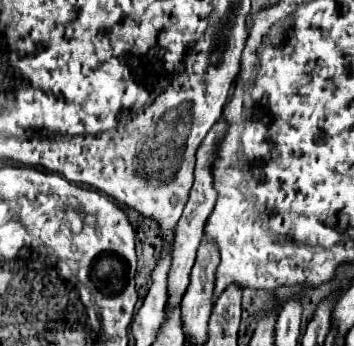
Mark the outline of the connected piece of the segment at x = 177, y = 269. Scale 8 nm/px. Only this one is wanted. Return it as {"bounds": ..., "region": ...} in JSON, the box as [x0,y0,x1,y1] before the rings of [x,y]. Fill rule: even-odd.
{"bounds":[165,119,225,311],"region":[[[219,119],[217,125],[213,125],[213,129],[207,133],[207,137],[203,139],[201,147],[197,149],[197,165],[195,165],[195,183],[191,187],[191,193],[189,193],[189,201],[185,205],[185,211],[177,223],[177,231],[175,231],[175,243],[173,243],[173,251],[171,251],[171,269],[169,269],[169,275],[167,275],[167,305],[165,309],[171,311],[175,309],[179,303],[181,303],[181,297],[185,295],[187,291],[187,285],[189,285],[189,275],[191,275],[191,269],[193,269],[193,263],[195,263],[195,253],[197,253],[197,247],[201,243],[201,237],[203,237],[203,227],[205,227],[205,221],[217,201],[217,191],[213,189],[213,173],[211,173],[211,161],[213,161],[213,151],[215,151],[215,141],[219,137],[223,137],[225,133],[225,121]]]}

